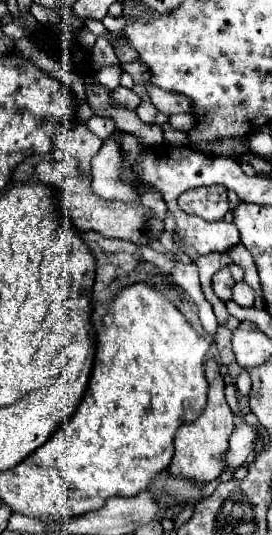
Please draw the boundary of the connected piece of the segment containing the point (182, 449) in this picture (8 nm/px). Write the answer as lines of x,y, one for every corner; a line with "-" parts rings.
215,360
205,362
205,374
209,382
209,398
203,414
191,422
183,424
177,434
175,434
175,456
171,460
169,472
175,476
185,476
197,482
211,482
223,472
221,458
225,456
227,450
227,440
235,428
235,416
225,400
225,382
219,376
219,366

